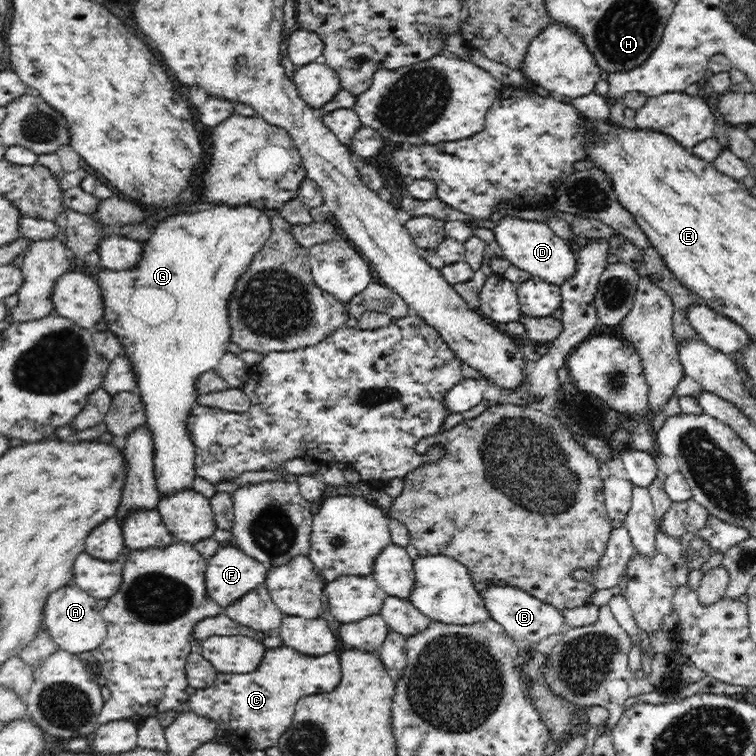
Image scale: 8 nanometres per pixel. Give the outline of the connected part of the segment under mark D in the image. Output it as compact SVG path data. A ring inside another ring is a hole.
M504 213L496 222L489 224L489 228L494 232L495 241L501 246L504 256L511 264L529 272L533 278L561 286L575 275L576 253L566 239L560 238L546 222L526 220Z

